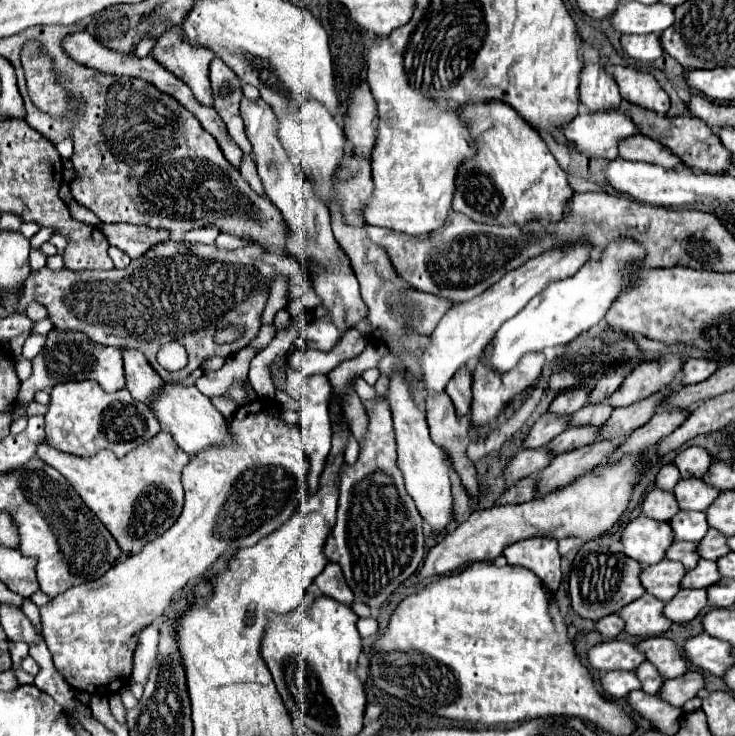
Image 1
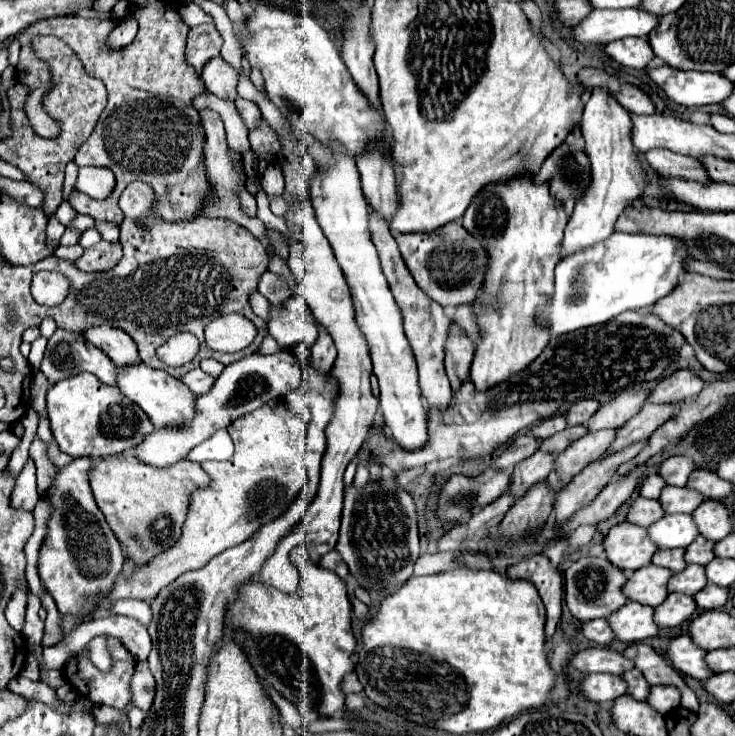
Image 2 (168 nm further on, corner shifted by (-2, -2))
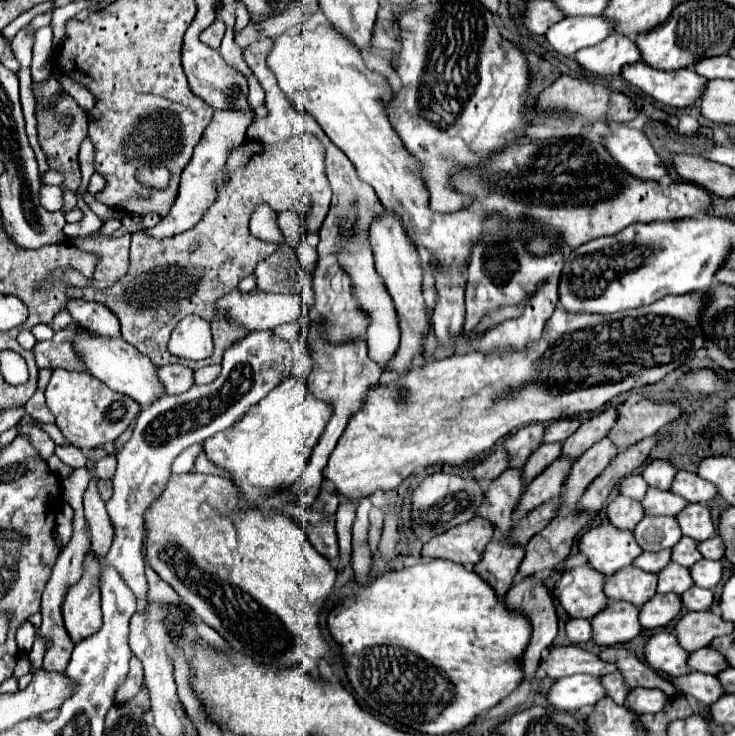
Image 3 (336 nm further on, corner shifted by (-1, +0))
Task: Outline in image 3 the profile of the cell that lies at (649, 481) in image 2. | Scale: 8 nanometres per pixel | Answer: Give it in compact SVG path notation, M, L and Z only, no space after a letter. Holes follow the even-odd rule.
M631 474L627 478L621 480L621 486L619 486L619 492L627 498L633 498L633 500L643 500L645 492L647 492L647 482L639 476L639 474Z

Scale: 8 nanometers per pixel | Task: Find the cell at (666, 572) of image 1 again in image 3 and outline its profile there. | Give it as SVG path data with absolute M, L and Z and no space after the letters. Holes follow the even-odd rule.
M627 566L605 580L603 592L611 600L625 600L635 606L643 606L657 592L657 576L635 566Z

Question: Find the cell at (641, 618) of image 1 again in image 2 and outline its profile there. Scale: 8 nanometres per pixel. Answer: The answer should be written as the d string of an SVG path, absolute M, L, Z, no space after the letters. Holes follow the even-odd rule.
M632 600L616 610L608 622L616 634L616 640L622 642L642 642L656 636L660 630L654 622L654 608Z

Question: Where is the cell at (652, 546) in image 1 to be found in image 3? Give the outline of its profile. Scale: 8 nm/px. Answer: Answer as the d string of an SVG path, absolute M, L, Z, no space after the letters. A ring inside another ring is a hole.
M601 524L589 528L577 542L581 554L587 556L591 568L603 576L611 576L623 566L629 566L643 550L635 542L633 532Z

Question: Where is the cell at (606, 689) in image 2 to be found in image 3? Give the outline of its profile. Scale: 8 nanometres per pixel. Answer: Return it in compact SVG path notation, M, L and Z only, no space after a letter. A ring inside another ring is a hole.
M575 674L563 680L557 680L549 688L547 700L555 710L575 714L583 706L595 706L597 700L601 700L603 696L605 692L599 678L587 676L587 674Z

